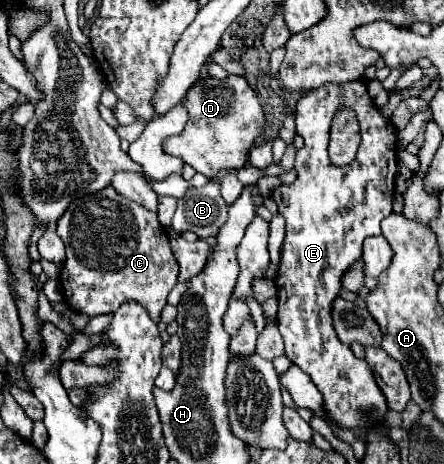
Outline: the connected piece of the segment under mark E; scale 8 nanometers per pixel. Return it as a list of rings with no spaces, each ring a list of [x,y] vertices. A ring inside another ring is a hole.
[[[352,81],[346,85],[324,85],[320,89],[310,91],[296,105],[296,133],[304,139],[304,147],[296,153],[294,169],[298,177],[292,185],[280,185],[274,191],[274,199],[278,203],[278,211],[282,211],[286,219],[286,239],[282,247],[282,259],[276,275],[278,289],[278,331],[286,345],[286,357],[298,365],[304,373],[310,375],[312,383],[324,397],[322,409],[326,409],[330,429],[350,429],[350,431],[368,431],[370,427],[378,427],[386,423],[386,401],[382,401],[382,393],[378,393],[378,385],[374,385],[374,373],[366,361],[358,359],[348,345],[338,341],[332,325],[332,303],[338,299],[342,289],[342,277],[350,265],[362,259],[362,243],[368,235],[380,235],[380,223],[384,217],[392,213],[392,195],[394,195],[394,177],[398,173],[396,159],[396,129],[394,125],[380,115],[374,101],[370,99],[366,85],[360,81]],[[342,107],[354,109],[360,125],[362,143],[358,147],[356,159],[346,167],[334,167],[328,159],[328,137],[334,113]]]

